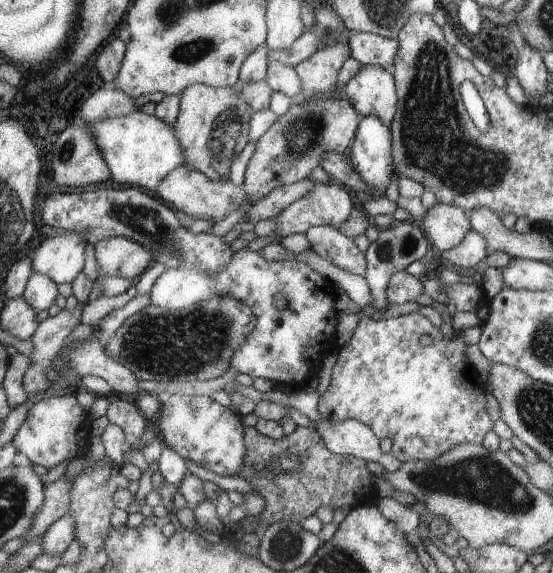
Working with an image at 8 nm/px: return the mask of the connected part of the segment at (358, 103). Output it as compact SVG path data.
M365 65L344 87L347 99L361 116L379 117L389 127L398 109L395 79L390 71Z

